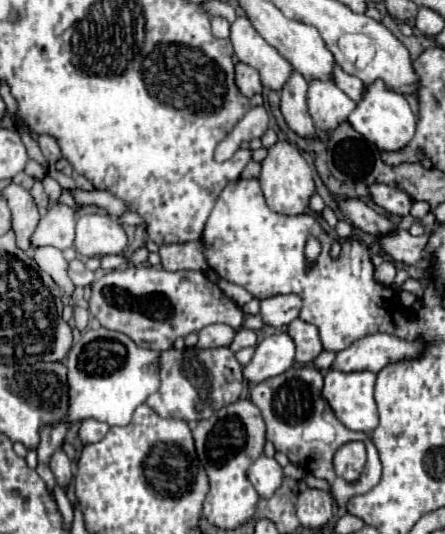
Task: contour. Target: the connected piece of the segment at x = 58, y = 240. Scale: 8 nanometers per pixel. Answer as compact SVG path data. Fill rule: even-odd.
M62 203L50 207L30 237L30 249L38 249L38 247L68 249L72 247L74 223L76 223L76 217L74 217L72 207L62 205Z

